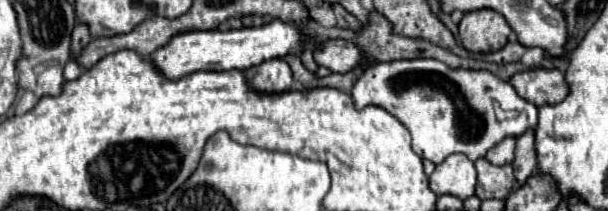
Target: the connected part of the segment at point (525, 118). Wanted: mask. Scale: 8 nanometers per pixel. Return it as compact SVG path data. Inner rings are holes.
M406 59L370 65L354 83L352 99L356 109L376 105L392 113L410 131L414 151L432 163L442 163L452 153L466 153L472 161L476 161L502 139L518 139L528 129L536 129L538 123L538 107L522 99L508 81L496 77L490 71L450 69L436 59ZM434 77L438 77L438 81ZM454 97L460 97L468 113L478 119L478 127L472 135L464 135L464 125L460 123ZM492 101L498 101L502 109L516 109L520 115L516 119L498 121Z

